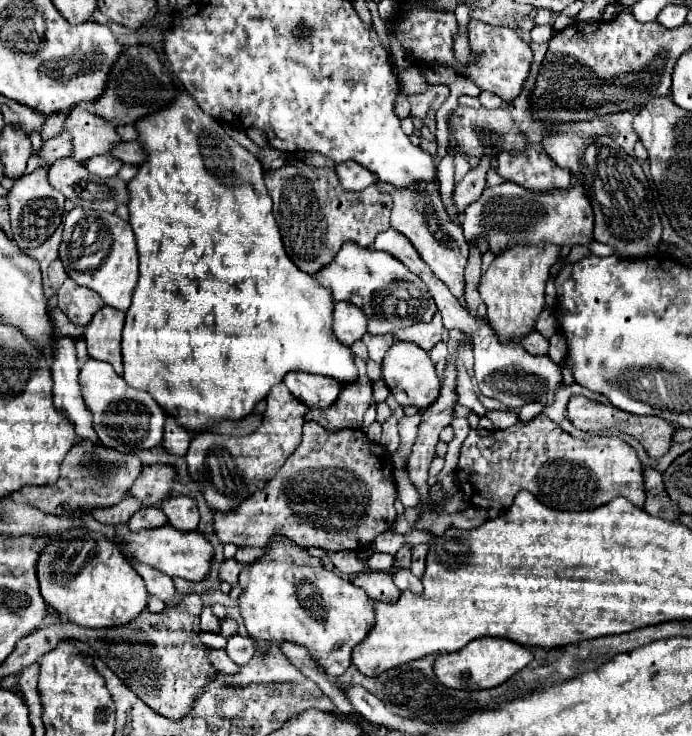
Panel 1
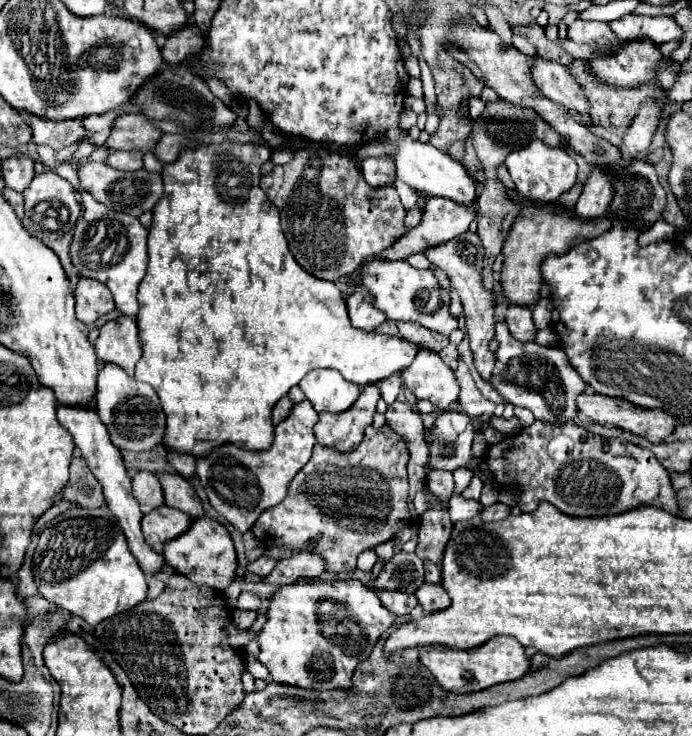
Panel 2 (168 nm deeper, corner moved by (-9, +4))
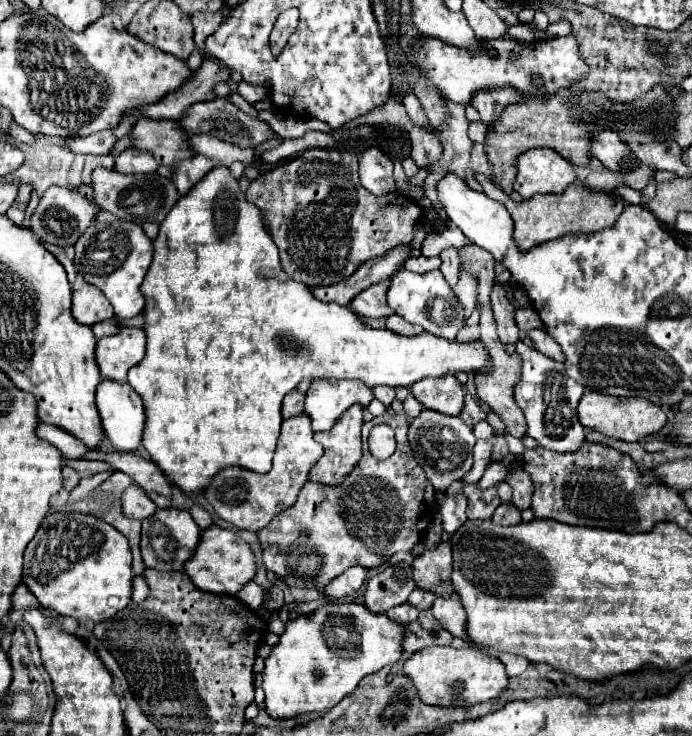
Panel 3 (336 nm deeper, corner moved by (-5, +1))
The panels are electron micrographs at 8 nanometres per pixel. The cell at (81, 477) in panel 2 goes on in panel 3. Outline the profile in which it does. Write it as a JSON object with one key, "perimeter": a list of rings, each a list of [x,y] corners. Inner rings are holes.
{"perimeter":[[[63,467],[63,489],[65,491],[73,491],[79,485],[79,473],[71,467]]]}

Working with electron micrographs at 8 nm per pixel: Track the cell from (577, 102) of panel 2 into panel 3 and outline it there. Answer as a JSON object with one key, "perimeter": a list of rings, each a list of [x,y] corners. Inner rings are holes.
{"perimeter":[[[599,127],[599,131],[595,131],[595,139],[591,139],[591,155],[599,159],[607,169],[615,171],[619,169],[621,161],[629,157],[629,147],[615,131]]]}

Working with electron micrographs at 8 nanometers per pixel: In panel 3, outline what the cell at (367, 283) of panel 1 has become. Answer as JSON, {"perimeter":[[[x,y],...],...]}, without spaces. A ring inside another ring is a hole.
{"perimeter":[[[407,269],[397,271],[389,279],[387,303],[405,321],[421,325],[425,331],[429,331],[433,335],[439,335],[443,339],[451,339],[451,341],[455,341],[455,335],[463,327],[463,321],[465,321],[463,307],[457,301],[453,289],[443,279],[439,269],[437,271],[429,271],[429,273],[411,273]]]}

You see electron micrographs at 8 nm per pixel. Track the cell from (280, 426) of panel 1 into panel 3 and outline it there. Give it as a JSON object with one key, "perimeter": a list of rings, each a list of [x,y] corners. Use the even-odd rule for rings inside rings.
{"perimeter":[[[305,413],[285,419],[281,425],[281,435],[277,441],[273,467],[269,475],[259,475],[241,467],[227,467],[211,477],[211,487],[205,489],[205,499],[211,503],[215,513],[237,529],[259,531],[263,529],[273,515],[291,507],[307,481],[311,465],[323,455],[323,447],[315,441],[311,431],[311,421]]]}

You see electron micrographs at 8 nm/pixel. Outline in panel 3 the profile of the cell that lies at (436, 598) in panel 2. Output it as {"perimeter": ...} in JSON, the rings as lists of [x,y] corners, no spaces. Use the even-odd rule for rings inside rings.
{"perimeter":[[[449,595],[449,597],[437,597],[435,603],[429,609],[433,613],[433,617],[453,635],[453,637],[465,637],[465,611],[463,605],[459,601],[457,595]]]}

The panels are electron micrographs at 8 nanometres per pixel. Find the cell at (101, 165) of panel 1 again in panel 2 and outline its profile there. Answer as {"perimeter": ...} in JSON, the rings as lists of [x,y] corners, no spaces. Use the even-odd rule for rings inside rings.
{"perimeter":[[[111,152],[107,164],[117,170],[135,172],[143,168],[143,154],[141,152]]]}

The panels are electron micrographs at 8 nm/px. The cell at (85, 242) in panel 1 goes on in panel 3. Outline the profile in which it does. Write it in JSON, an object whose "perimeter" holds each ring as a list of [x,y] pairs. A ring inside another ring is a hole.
{"perimeter":[[[99,211],[91,227],[87,227],[87,231],[79,237],[79,243],[75,243],[75,267],[87,283],[99,287],[105,293],[119,319],[131,319],[143,311],[145,299],[139,291],[139,285],[149,269],[151,257],[153,243],[141,225],[121,221],[107,211]]]}

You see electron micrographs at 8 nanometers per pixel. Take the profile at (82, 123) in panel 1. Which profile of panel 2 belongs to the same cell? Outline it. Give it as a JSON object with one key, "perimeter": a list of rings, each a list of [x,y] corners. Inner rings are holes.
{"perimeter":[[[125,114],[117,118],[107,140],[109,150],[141,150],[149,152],[157,146],[163,132],[145,114]]]}

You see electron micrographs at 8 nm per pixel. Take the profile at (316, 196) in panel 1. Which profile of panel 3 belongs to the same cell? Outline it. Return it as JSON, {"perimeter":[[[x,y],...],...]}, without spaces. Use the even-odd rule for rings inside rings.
{"perimeter":[[[343,153],[343,161],[339,163],[327,163],[319,159],[309,161],[303,157],[289,159],[267,173],[261,173],[247,189],[247,201],[263,211],[263,221],[275,245],[279,247],[281,267],[285,273],[309,287],[339,283],[347,279],[363,261],[385,255],[397,243],[409,243],[413,239],[415,221],[421,217],[419,205],[405,195],[371,195],[359,183],[357,157],[353,153]]]}

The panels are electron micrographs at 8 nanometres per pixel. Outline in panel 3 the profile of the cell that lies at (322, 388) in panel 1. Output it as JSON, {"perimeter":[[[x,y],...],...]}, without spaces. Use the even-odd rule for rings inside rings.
{"perimeter":[[[313,379],[305,393],[305,413],[311,417],[313,431],[329,431],[343,411],[355,403],[367,407],[371,399],[371,389],[361,381]]]}

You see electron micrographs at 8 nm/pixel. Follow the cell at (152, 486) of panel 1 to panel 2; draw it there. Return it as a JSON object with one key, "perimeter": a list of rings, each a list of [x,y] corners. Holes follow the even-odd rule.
{"perimeter":[[[137,472],[133,476],[133,496],[141,506],[141,512],[147,514],[159,506],[163,506],[163,490],[155,474]]]}

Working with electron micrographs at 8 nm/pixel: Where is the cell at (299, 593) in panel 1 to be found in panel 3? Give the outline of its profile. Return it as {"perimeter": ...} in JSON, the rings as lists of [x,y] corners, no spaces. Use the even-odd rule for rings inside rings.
{"perimeter":[[[327,603],[315,613],[289,619],[285,631],[279,635],[279,643],[271,647],[271,653],[265,659],[265,669],[261,673],[267,713],[273,717],[295,717],[299,713],[327,711],[335,707],[343,697],[355,691],[365,675],[375,673],[379,671],[379,667],[385,667],[399,659],[401,635],[403,625],[387,619],[387,615],[371,615],[371,611],[363,607],[363,603]]]}

